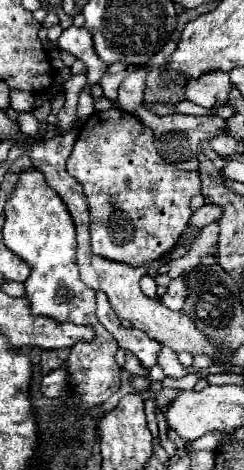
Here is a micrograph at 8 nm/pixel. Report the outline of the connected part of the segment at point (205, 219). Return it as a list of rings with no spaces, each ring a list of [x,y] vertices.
[[[205,204],[205,206],[199,208],[197,212],[193,212],[193,216],[191,216],[191,220],[189,220],[189,224],[187,224],[187,230],[185,230],[185,232],[181,234],[181,238],[179,238],[179,244],[183,244],[189,228],[205,228],[205,226],[209,226],[211,222],[219,220],[221,216],[223,216],[223,208],[221,208],[221,206],[217,206],[217,204]]]

